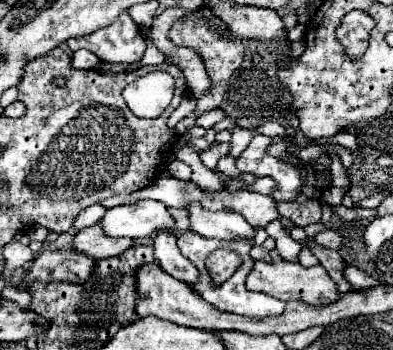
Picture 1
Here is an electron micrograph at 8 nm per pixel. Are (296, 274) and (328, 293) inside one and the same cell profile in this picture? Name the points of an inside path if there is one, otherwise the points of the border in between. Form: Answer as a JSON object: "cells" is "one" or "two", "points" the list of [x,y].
{"cells":"one","points":[[312,285]]}

